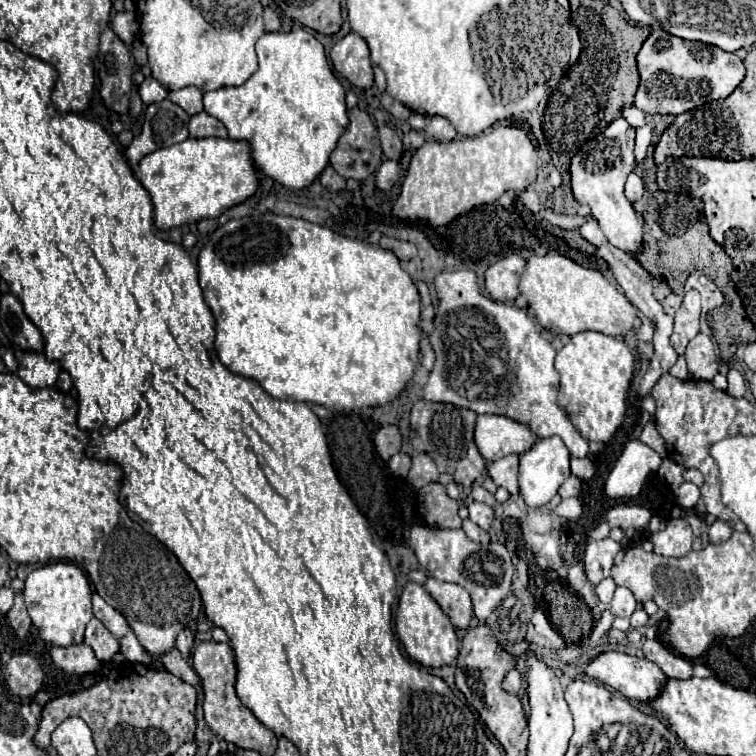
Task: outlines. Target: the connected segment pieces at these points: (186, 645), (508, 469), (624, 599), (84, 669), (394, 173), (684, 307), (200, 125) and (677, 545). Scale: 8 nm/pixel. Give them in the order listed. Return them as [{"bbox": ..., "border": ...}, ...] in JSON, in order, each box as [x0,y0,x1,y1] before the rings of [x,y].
[{"bbox":[177,628,193,658],"border":[[[183,628],[181,632],[179,632],[179,636],[177,636],[177,650],[181,652],[181,656],[185,656],[185,658],[189,658],[191,656],[191,650],[193,650],[193,632],[189,630],[189,628]]]},{"bbox":[487,454,519,496],"border":[[[509,454],[487,464],[487,474],[493,478],[493,482],[509,490],[509,494],[513,496],[519,494],[517,470],[519,470],[519,454]]]},{"bbox":[609,586,637,618],"border":[[[619,586],[615,590],[615,596],[609,604],[613,616],[623,616],[623,618],[629,618],[635,612],[635,606],[637,606],[637,600],[635,600],[633,592],[629,588],[623,588],[623,586]]]},{"bbox":[49,644,101,676],"border":[[[77,644],[77,646],[67,646],[67,648],[53,646],[49,654],[51,654],[53,664],[69,676],[91,674],[101,664],[87,644]]]},{"bbox":[375,160,399,190],"border":[[[385,160],[375,174],[375,182],[379,190],[391,190],[397,178],[399,178],[399,164],[395,160]]]},{"bbox":[670,290,701,349],"border":[[[689,290],[675,312],[675,330],[670,337],[674,349],[686,349],[691,338],[700,333],[701,296],[697,290]]]},{"bbox":[189,112,227,138],"border":[[[199,112],[195,116],[191,116],[191,122],[189,122],[189,134],[193,138],[209,138],[209,136],[217,136],[217,138],[227,138],[227,130],[225,126],[209,116],[207,112]]]},{"bbox":[651,518,693,558],"border":[[[683,518],[669,520],[665,530],[651,536],[651,542],[653,542],[657,554],[681,558],[691,550],[691,544],[693,544],[691,526]]]}]

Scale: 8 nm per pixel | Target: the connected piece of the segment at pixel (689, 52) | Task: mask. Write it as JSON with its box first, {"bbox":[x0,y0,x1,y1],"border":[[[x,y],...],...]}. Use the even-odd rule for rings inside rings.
{"bbox":[635,28,745,114],"border":[[[655,28],[637,54],[641,84],[635,106],[645,114],[683,114],[705,102],[727,98],[745,78],[745,66],[737,54],[705,42],[689,42],[661,28]]]}

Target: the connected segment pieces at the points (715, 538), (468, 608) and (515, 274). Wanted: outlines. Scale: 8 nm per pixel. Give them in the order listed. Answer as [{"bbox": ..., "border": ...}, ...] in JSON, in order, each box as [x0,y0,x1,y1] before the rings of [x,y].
[{"bbox":[709,520,733,544],"border":[[[715,520],[715,522],[709,526],[709,540],[711,540],[713,544],[721,544],[721,542],[725,542],[731,534],[733,534],[733,528],[731,528],[729,522]]]},{"bbox":[425,578,473,628],"border":[[[429,578],[425,582],[425,590],[441,606],[441,610],[451,618],[455,628],[469,626],[469,622],[473,618],[473,604],[471,604],[471,598],[463,586]]]},{"bbox":[485,254,525,302],"border":[[[509,254],[485,272],[485,290],[497,302],[511,302],[519,296],[519,278],[523,274],[525,260],[519,254]]]}]

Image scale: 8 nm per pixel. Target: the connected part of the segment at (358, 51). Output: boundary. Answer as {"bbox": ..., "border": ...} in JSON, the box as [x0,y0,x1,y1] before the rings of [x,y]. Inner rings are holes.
{"bbox":[331,32,373,88],"border":[[[349,32],[343,40],[339,40],[331,48],[331,62],[333,68],[347,78],[357,88],[371,88],[373,86],[373,68],[369,58],[367,42],[355,34]]]}

